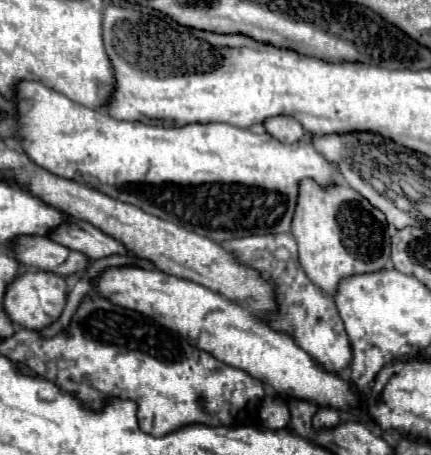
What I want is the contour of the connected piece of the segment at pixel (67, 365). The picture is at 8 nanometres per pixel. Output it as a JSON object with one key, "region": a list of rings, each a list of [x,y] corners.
{"region":[[[87,294],[81,300],[65,332],[43,338],[37,330],[21,328],[3,340],[3,354],[29,366],[39,376],[55,380],[67,392],[79,392],[79,400],[87,408],[99,408],[107,396],[135,400],[139,404],[139,426],[153,436],[165,436],[193,422],[215,426],[237,424],[235,420],[221,420],[219,408],[227,394],[231,394],[229,418],[239,414],[247,398],[261,400],[265,396],[261,380],[249,376],[245,370],[219,362],[155,320],[119,308],[99,294]]]}

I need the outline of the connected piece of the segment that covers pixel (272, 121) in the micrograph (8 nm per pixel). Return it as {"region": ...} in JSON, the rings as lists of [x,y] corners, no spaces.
{"region":[[[273,116],[273,118],[267,118],[263,126],[267,134],[275,136],[277,140],[283,140],[285,144],[299,142],[305,136],[303,126],[293,116]]]}

